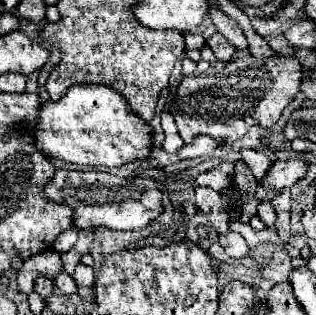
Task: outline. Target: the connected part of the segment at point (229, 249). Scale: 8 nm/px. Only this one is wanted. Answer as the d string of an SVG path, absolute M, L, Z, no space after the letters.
M226 232L226 234L220 234L218 236L218 242L220 246L226 250L226 254L234 260L240 260L242 256L248 254L248 246L246 246L246 240L236 234L236 232Z

